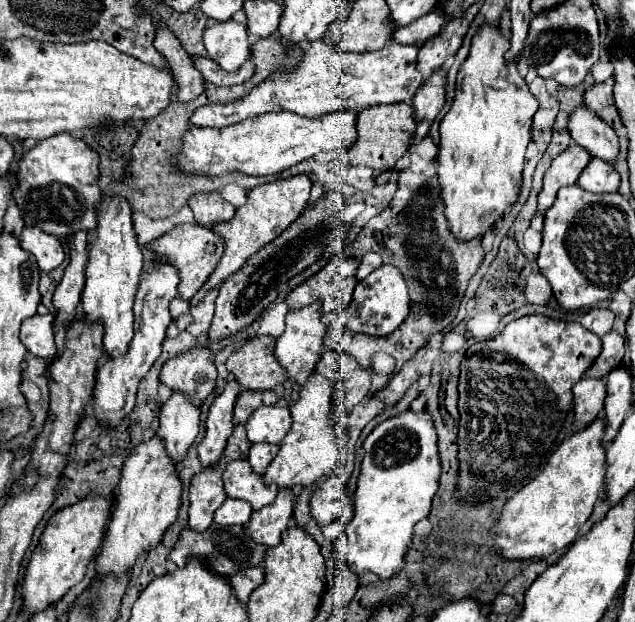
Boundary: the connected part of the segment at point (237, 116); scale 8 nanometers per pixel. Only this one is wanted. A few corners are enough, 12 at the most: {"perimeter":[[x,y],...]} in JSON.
{"perimeter":[[316,39],[292,73],[238,101],[204,105],[194,127],[262,113],[320,117],[408,101],[420,47],[350,53]]}

